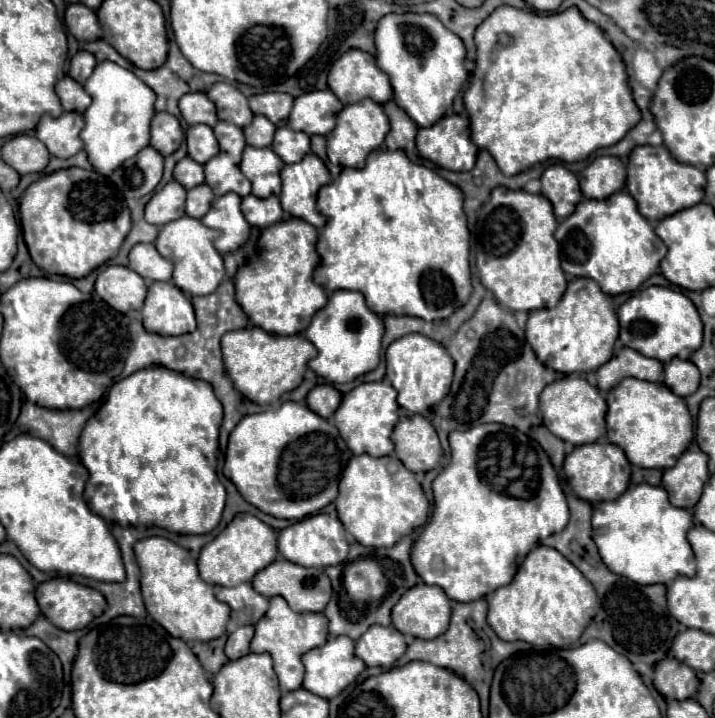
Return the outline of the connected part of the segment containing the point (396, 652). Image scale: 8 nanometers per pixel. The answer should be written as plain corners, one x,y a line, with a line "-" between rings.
372,625
358,641
356,641
356,655
368,667
392,667
398,657
406,651
406,641
400,631
392,625

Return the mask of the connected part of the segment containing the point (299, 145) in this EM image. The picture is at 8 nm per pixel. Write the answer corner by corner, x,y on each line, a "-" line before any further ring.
278,127
274,133
272,149
282,157
284,163
296,163
310,151
310,137
290,127

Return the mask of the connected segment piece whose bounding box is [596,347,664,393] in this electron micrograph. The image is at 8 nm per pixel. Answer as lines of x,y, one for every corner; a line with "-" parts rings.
620,347
614,357
596,371
596,387
606,393
620,379
636,377
644,381
662,381
664,365
658,359
648,359
630,347

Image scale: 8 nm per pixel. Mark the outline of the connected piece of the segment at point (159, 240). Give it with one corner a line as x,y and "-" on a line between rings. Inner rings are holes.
188,215
166,223
160,229
160,235
156,237
156,249
162,257
174,261
174,275
172,281
176,287
180,287
186,295
196,297
196,295
210,295
220,281
224,279
224,263
220,251
212,247
212,239
216,237
216,231
206,227
200,219
192,219

